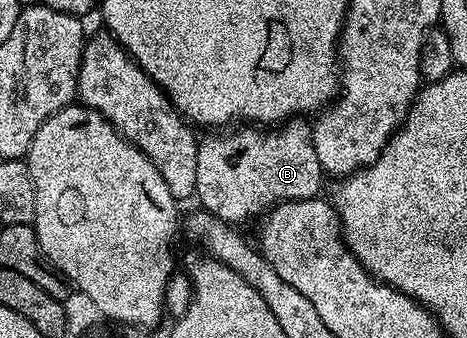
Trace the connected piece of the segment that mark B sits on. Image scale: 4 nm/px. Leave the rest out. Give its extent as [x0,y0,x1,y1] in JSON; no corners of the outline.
[194,117,324,225]

